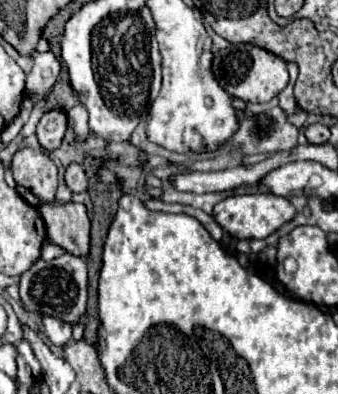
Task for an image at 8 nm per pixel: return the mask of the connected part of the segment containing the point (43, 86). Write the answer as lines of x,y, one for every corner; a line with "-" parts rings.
42,52
34,56
34,68
26,78
26,92
28,96
36,94
36,100
40,100
56,82
60,74
60,60
54,56
54,52

